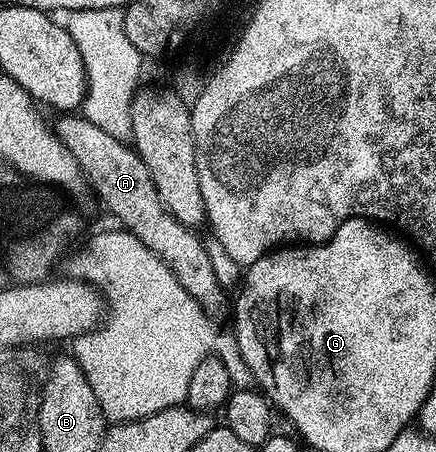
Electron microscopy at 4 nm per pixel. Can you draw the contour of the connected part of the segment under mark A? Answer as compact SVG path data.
M63 115L59 122L54 122L53 131L63 140L65 147L77 159L80 170L86 180L95 184L95 191L103 200L103 205L116 217L118 224L132 233L149 251L153 251L173 271L177 283L189 291L204 307L219 305L225 297L225 291L217 283L217 275L213 271L213 259L209 259L209 251L203 246L204 238L198 237L192 226L181 223L161 203L161 195L157 195L157 183L153 183L153 175L149 175L149 167L140 159L139 154L128 142L113 139L97 127L97 123L89 123L82 115Z

